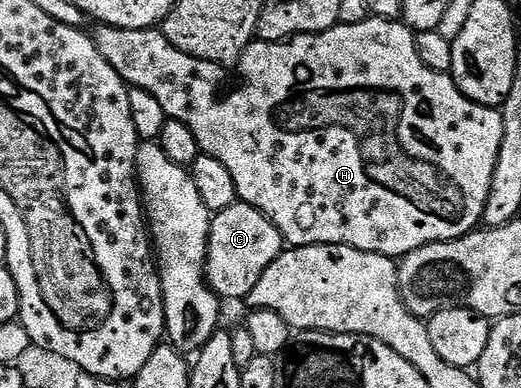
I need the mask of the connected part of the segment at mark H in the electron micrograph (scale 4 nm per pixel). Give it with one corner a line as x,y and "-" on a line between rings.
370,17
359,21
359,25
340,22
336,27
322,31
320,35
295,35
280,43
254,41
232,68
233,76
225,72
228,70
222,64
208,63
175,49
175,45
167,41
164,30
144,31
104,25
94,28
91,31
93,43
99,53
103,53
107,65
111,65
111,69
115,69
115,73
119,73
119,77
129,87
138,87
151,93
151,97
163,105
166,117
183,121
183,125
195,133
198,148
204,154
215,157
229,170
231,181
235,181
238,200
262,211
277,226
282,240
290,248
343,245
390,257
404,257
432,243
461,239
470,231
478,230
484,220
487,197
497,168
499,145
503,145
501,112
496,107
484,107
471,101
457,88
452,74
427,69
419,57
417,36
404,22

